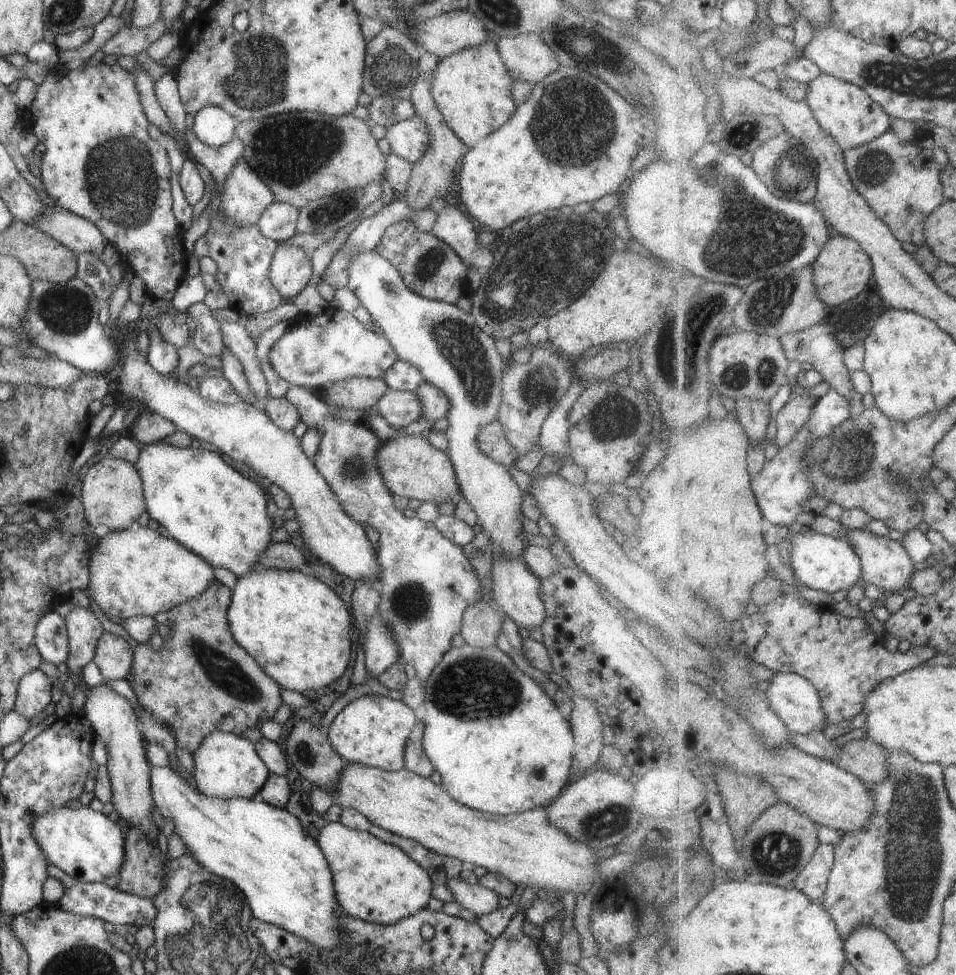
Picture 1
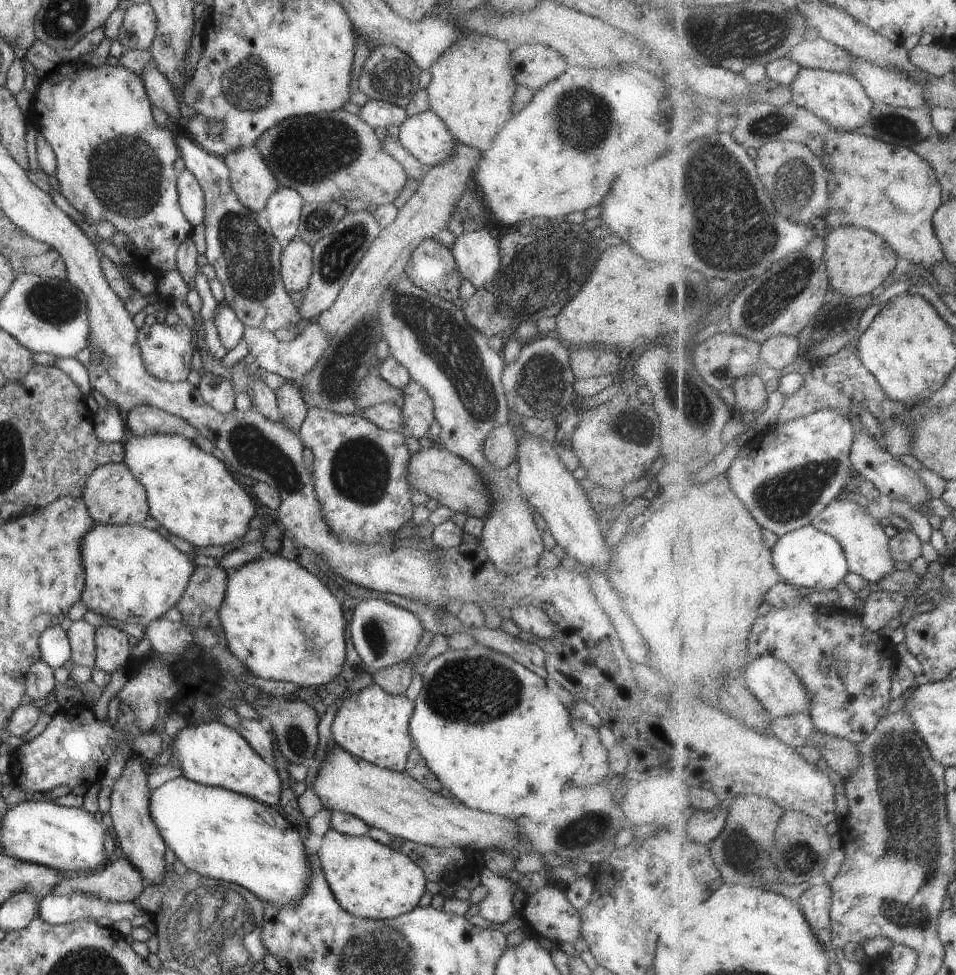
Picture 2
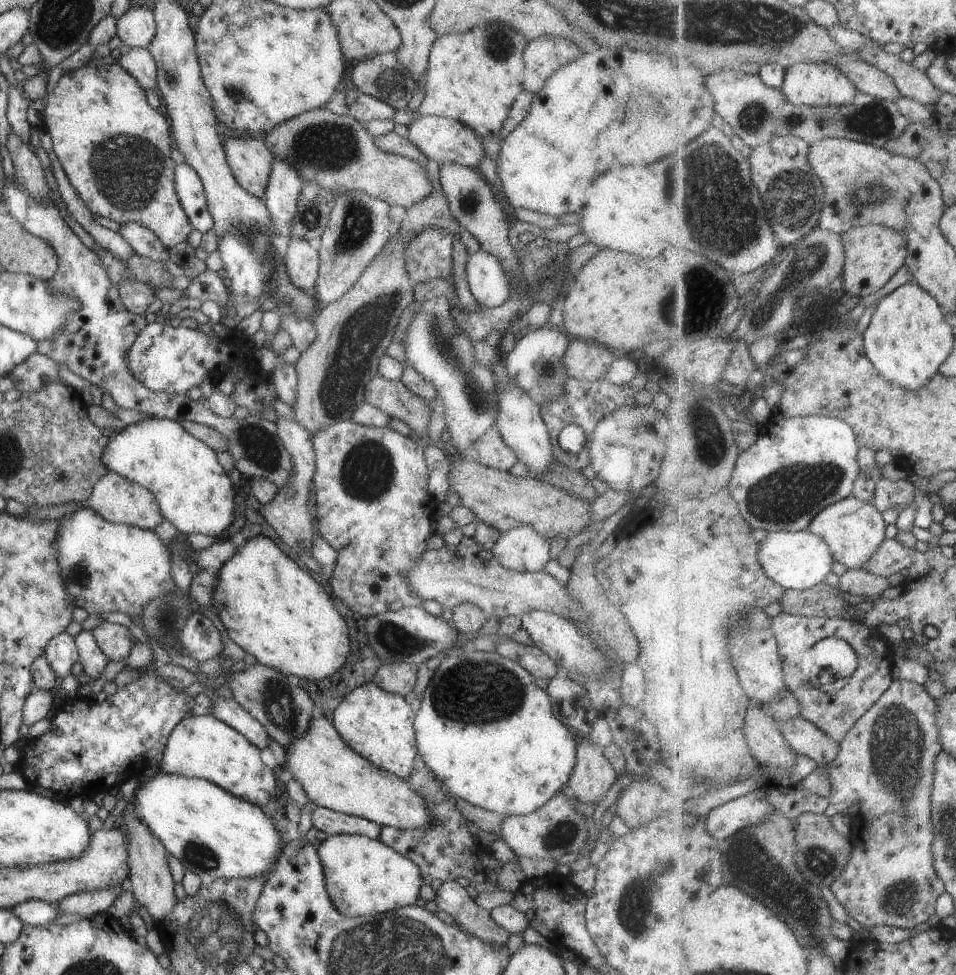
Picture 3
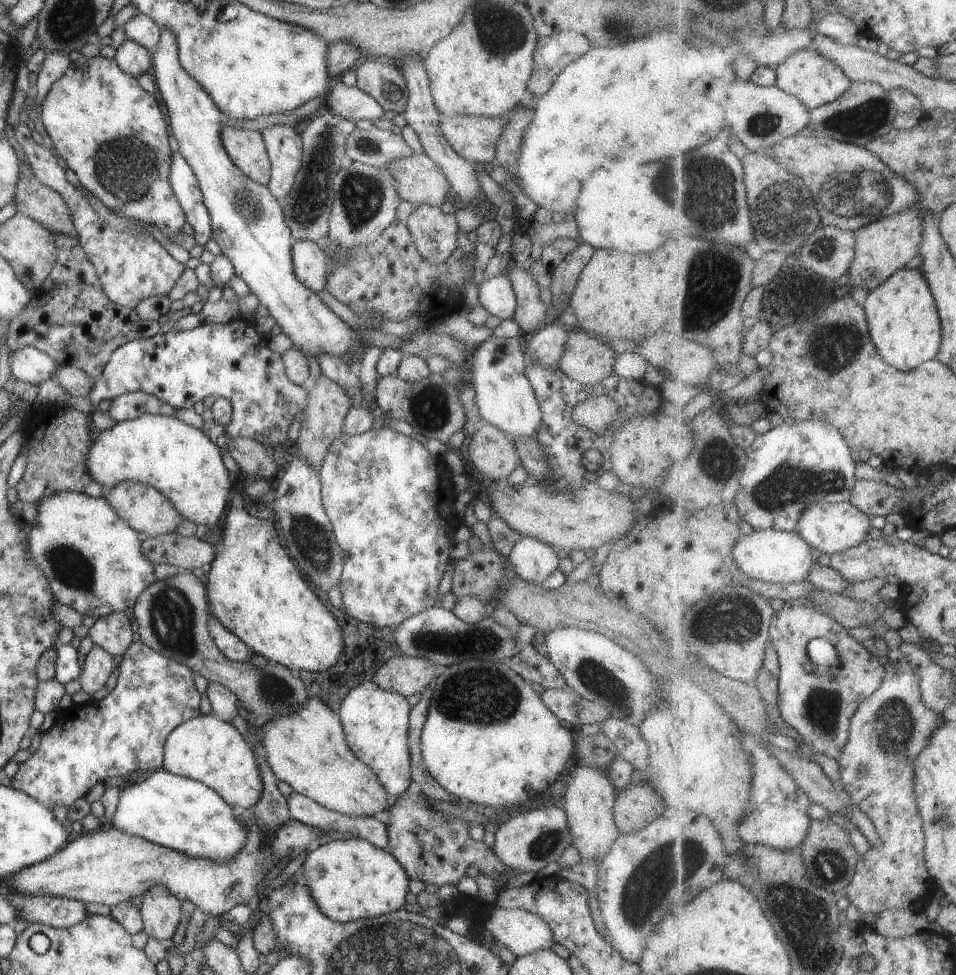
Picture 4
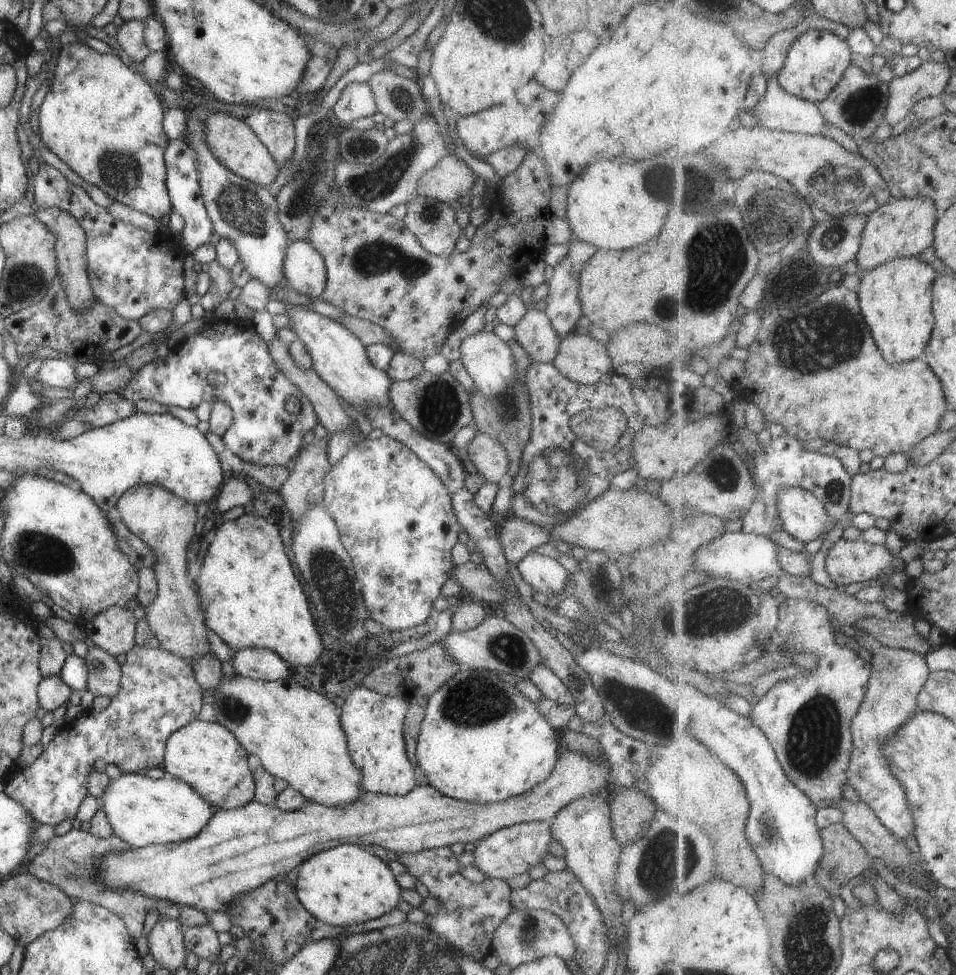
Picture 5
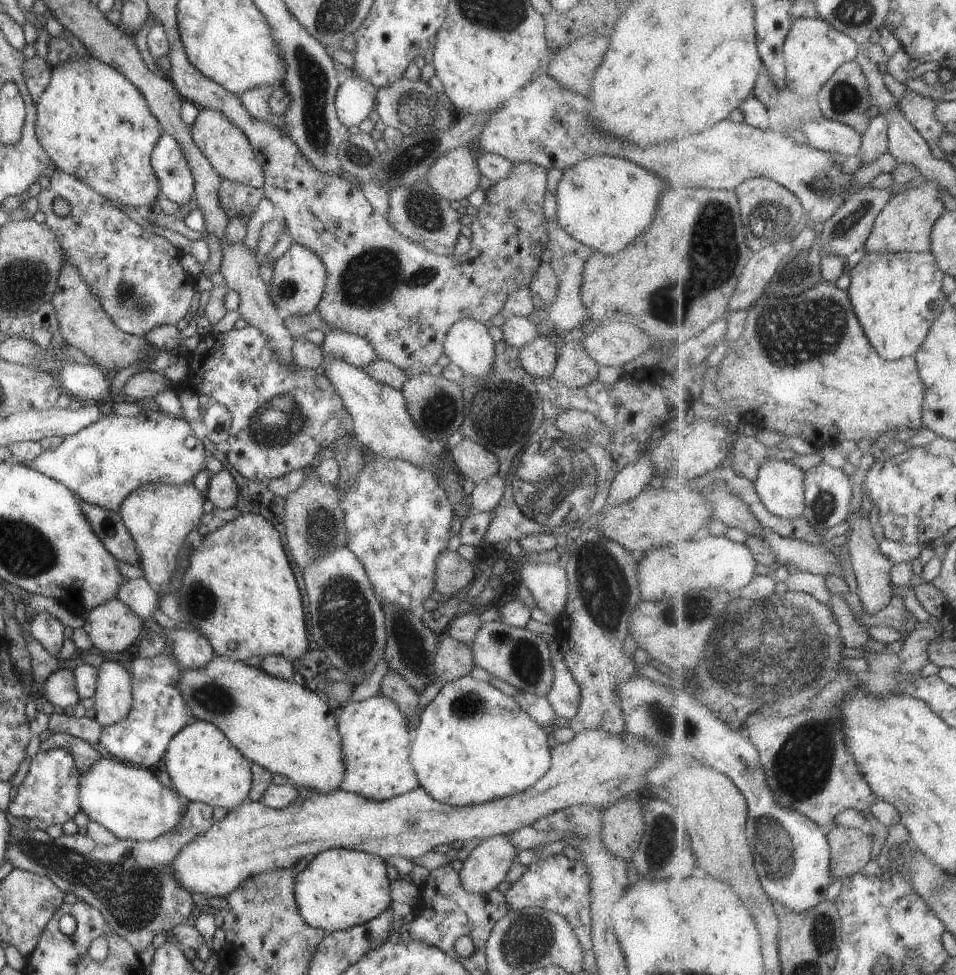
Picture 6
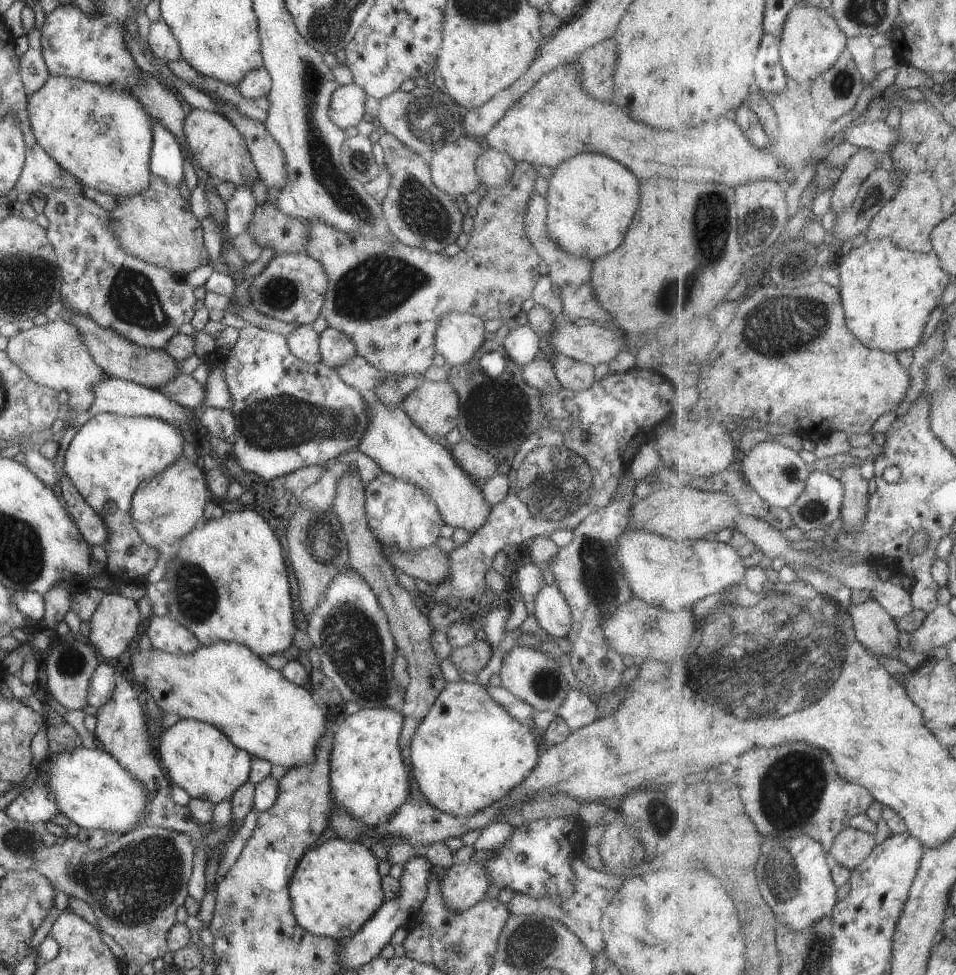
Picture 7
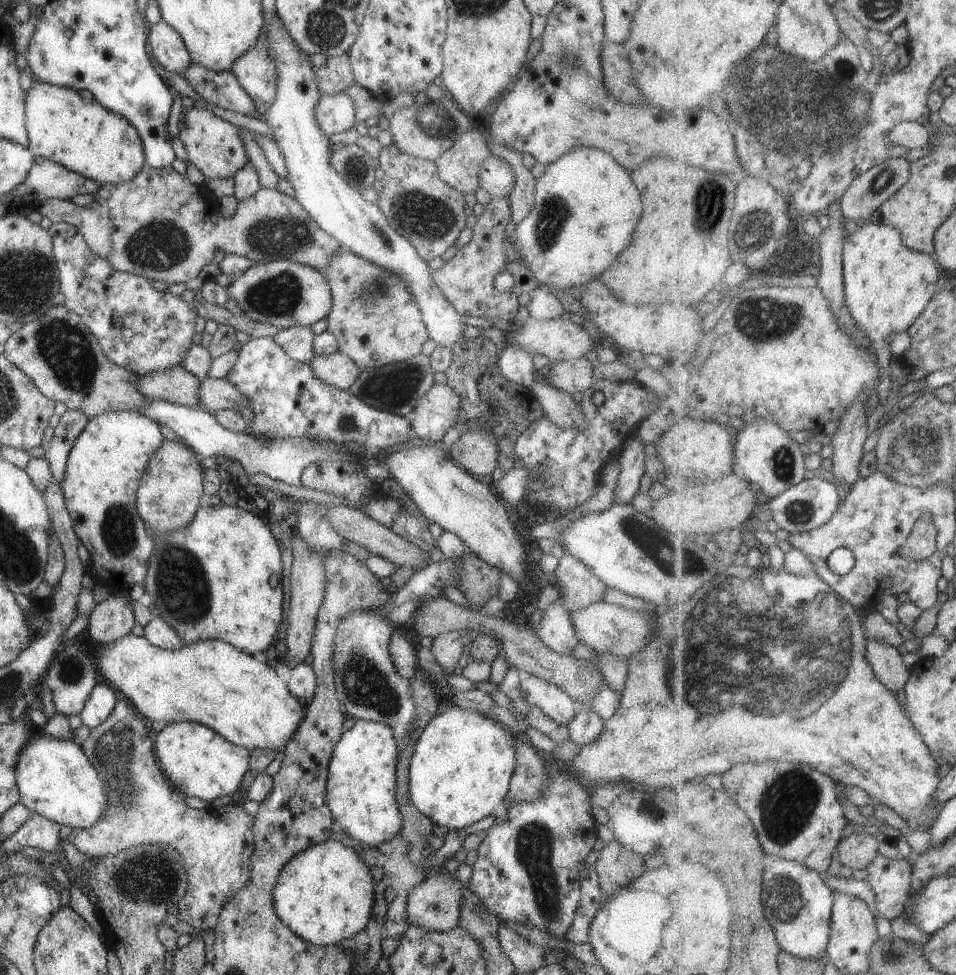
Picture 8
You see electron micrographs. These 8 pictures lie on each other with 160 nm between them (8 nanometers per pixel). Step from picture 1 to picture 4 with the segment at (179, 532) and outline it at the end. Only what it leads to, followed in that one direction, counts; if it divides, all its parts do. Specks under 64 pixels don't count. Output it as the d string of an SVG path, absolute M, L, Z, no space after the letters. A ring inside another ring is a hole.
M142 414L96 433L85 455L84 465L89 476L102 485L104 492L121 481L140 482L152 486L170 500L182 520L211 528L213 522L217 522L221 512L225 510L227 498L230 497L229 490L235 485L233 476L221 461L221 455L220 450L203 435L201 429L187 425L171 415Z

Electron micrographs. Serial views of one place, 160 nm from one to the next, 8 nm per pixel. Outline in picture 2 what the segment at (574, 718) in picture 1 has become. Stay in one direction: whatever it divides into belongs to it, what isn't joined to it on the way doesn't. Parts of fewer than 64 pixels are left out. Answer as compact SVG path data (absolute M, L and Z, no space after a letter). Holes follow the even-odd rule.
M571 721L571 728L577 733L580 740L582 764L571 775L571 782L577 787L590 787L604 782L608 772L608 751L601 744L598 729L590 727L581 721Z

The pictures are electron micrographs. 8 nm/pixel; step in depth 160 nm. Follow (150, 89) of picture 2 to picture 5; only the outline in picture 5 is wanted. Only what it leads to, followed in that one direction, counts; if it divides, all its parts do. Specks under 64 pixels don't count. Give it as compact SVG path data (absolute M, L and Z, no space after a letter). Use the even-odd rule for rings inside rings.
M127 20L117 28L114 38L121 48L121 54L131 64L142 63L150 53L143 42L143 20Z

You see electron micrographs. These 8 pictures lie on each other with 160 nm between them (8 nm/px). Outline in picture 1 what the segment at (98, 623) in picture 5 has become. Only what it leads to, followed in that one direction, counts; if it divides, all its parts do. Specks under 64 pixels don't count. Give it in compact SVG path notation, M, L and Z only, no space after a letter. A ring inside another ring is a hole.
M107 631L101 633L94 648L92 661L104 681L125 678L132 666L132 660L132 650L123 638Z

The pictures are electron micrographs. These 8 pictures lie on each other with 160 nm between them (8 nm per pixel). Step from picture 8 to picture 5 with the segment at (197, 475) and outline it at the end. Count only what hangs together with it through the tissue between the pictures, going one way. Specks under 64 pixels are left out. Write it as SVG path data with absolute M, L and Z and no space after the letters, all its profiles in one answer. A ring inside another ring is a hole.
M137 484L127 488L117 502L120 522L138 538L153 548L157 560L152 569L157 581L157 592L152 602L143 608L145 622L158 641L159 648L171 655L179 656L188 665L211 653L206 637L205 614L197 594L197 586L187 578L185 566L186 546L194 536L196 506L183 502L175 494L151 484Z

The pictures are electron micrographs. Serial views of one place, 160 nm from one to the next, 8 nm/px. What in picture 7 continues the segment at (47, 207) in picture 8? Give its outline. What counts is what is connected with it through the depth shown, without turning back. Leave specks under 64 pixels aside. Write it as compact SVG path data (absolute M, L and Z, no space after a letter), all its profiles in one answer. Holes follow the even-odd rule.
M153 177L145 190L133 196L119 196L116 200L115 208L109 212L109 232L117 236L121 250L179 277L207 264L200 222L191 214L190 203L181 198L178 188ZM267 199L257 204L247 232L253 236L255 244L262 248L271 246L274 254L281 252L304 252L307 238L307 222L303 219L285 218L277 210L276 200Z

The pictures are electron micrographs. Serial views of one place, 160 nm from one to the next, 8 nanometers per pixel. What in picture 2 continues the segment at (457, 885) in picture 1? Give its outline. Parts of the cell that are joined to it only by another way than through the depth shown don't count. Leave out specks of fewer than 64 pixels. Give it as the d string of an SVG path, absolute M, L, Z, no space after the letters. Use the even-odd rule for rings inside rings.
M485 868L482 873L482 883L487 887L487 896L477 903L477 914L489 922L503 924L516 911L511 905L514 884Z

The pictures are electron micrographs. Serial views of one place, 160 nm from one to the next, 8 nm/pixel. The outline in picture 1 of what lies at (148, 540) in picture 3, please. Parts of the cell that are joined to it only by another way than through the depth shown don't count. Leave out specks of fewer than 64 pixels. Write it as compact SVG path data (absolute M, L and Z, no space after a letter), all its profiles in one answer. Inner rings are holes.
M134 525L118 531L109 531L99 537L88 556L87 596L93 598L100 610L111 618L152 617L157 612L168 611L181 601L199 596L213 579L212 566L198 554L182 547L175 539L164 538L151 528Z

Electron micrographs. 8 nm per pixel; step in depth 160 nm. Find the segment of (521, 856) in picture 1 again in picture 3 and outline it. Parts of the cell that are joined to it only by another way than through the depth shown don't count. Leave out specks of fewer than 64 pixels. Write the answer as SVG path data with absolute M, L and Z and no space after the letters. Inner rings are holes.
M323 715L313 717L306 726L305 732L283 749L284 765L281 768L285 773L285 778L291 777L299 782L306 798L311 800L314 806L325 807L346 815L359 816L377 823L380 827L390 826L401 830L424 827L432 821L429 808L420 794L417 794L403 779L377 768L352 751L338 735L332 722Z

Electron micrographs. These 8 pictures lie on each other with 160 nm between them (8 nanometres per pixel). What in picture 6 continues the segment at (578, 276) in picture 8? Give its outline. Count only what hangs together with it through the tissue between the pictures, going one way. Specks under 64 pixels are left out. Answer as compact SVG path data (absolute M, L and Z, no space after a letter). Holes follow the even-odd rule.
M595 154L565 168L555 190L556 224L573 240L592 251L616 254L641 230L648 229L655 212L655 200L665 184L637 164L607 154Z

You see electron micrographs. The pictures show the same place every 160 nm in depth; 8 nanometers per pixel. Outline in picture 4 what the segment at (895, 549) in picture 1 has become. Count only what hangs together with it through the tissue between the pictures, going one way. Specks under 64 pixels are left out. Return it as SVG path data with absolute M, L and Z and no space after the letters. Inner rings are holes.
M819 502L804 510L797 534L801 535L813 548L825 554L835 554L849 550L863 543L869 532L869 518L853 503Z

